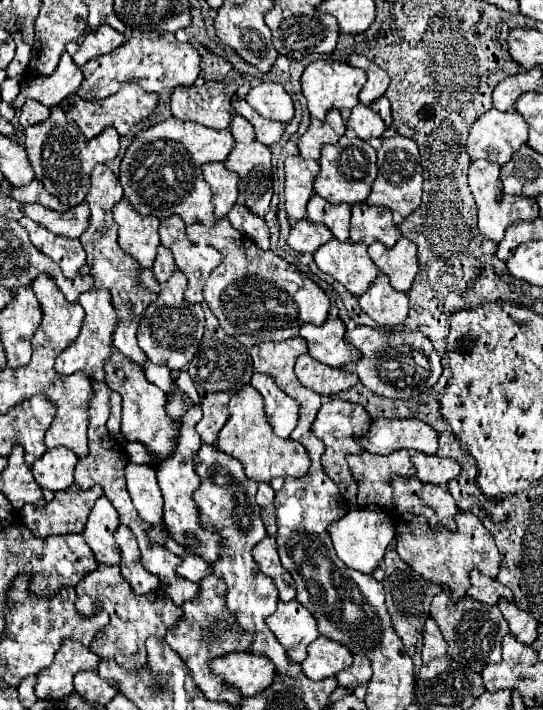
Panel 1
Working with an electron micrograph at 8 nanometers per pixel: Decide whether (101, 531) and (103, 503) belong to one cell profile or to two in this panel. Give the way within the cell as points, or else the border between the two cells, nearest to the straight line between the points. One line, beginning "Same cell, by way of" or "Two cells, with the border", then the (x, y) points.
Same cell, by way of (100, 530)

